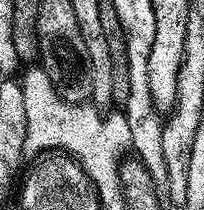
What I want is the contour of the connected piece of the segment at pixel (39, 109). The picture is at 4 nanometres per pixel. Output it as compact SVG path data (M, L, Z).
M39 65L28 68L21 84L24 89L24 105L27 114L27 134L24 137L26 156L32 157L42 151L62 150L75 159L81 153L91 153L91 143L95 143L95 127L103 125L104 116L92 102L75 103L66 101L55 89L53 79Z

